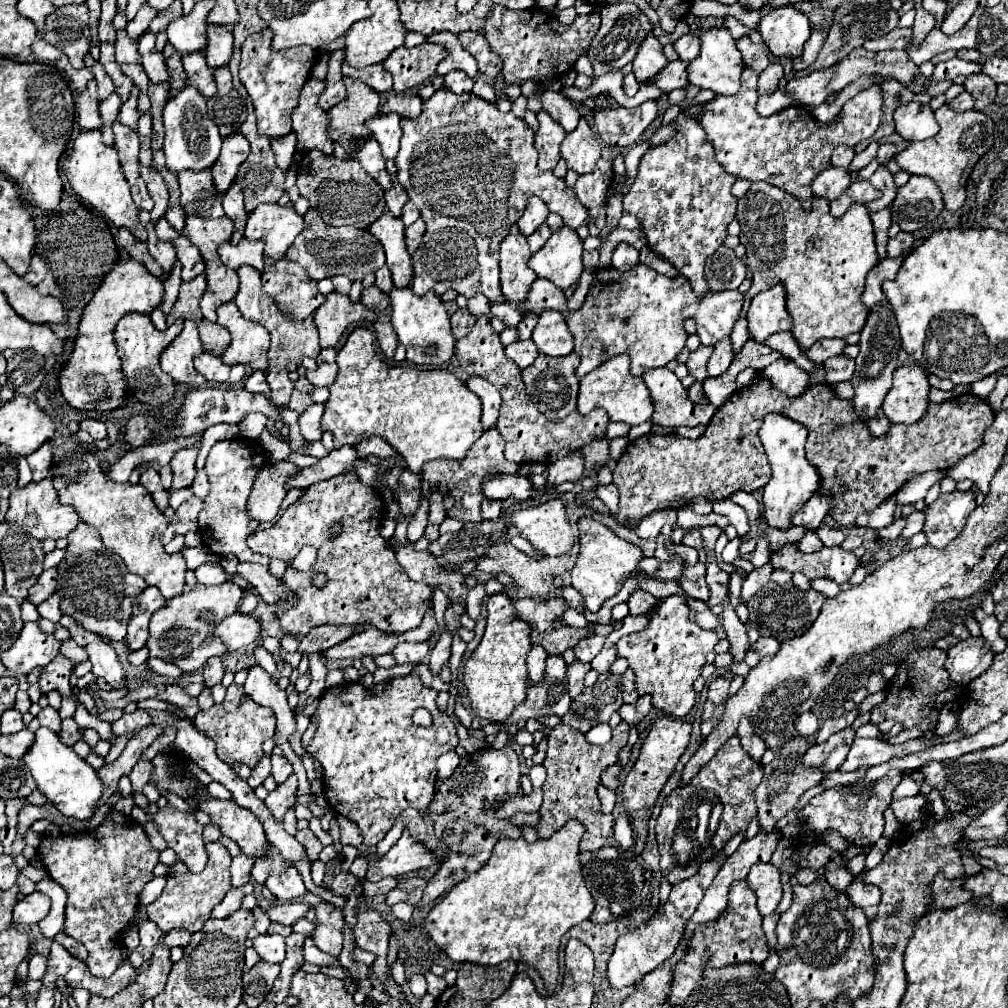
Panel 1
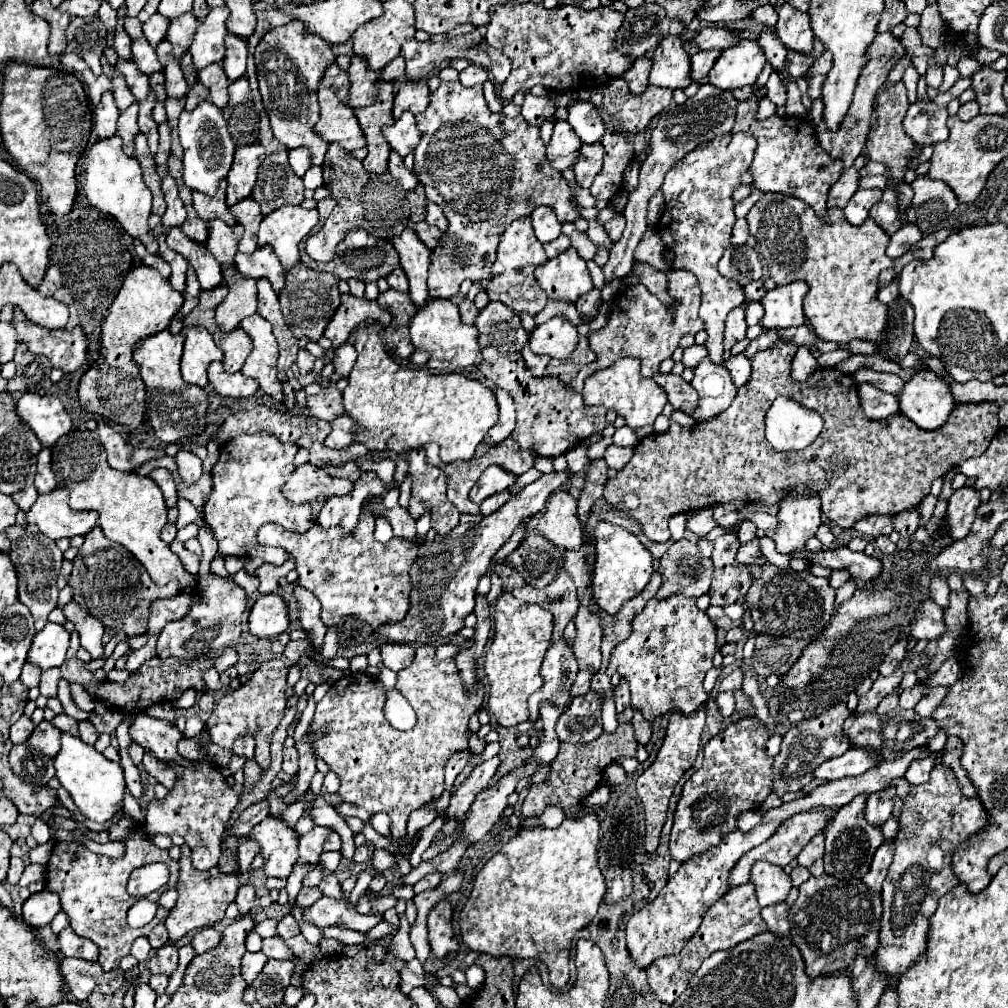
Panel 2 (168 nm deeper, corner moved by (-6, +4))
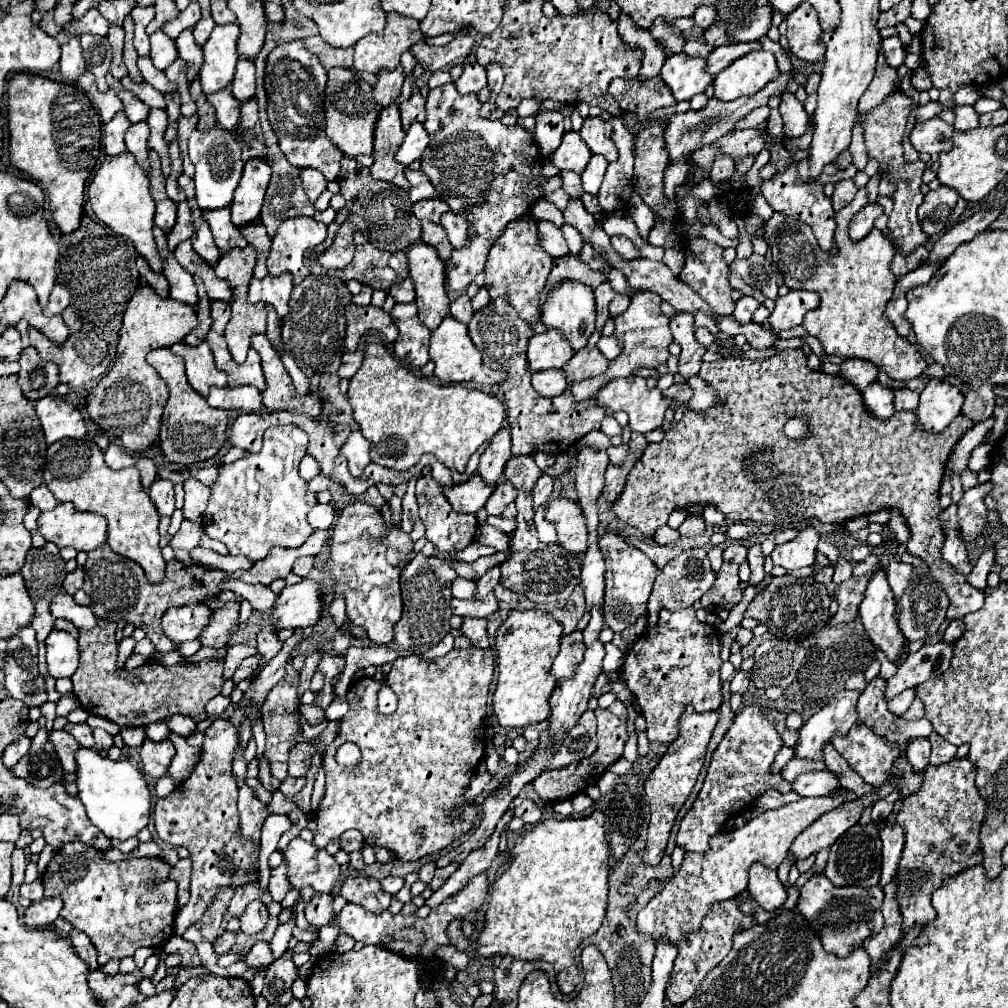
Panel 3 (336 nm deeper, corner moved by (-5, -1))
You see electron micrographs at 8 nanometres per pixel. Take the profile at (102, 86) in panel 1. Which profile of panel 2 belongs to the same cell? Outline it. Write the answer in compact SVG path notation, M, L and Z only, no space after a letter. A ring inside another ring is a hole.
M116 73L116 75L114 75L114 79L112 79L112 83L114 83L112 93L114 93L114 99L116 99L118 109L120 109L120 111L128 109L136 99L134 99L134 95L130 93L130 89L126 87L126 81L122 79L122 73Z

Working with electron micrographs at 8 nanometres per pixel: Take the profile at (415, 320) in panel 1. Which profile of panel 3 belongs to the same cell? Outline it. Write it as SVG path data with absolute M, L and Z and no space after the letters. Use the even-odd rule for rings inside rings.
M445 316L445 320L431 332L431 344L429 344L429 356L435 362L435 376L441 382L477 382L477 384L499 384L505 380L505 372L501 370L491 370L483 364L479 350L473 346L467 334L467 326L457 322L453 316Z

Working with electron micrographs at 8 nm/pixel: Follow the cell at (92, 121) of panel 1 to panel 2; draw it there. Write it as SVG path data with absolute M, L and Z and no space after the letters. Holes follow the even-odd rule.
M104 93L102 101L98 103L96 111L94 111L94 127L96 133L100 135L100 139L108 139L116 135L116 121L118 121L120 109L114 103L112 93Z

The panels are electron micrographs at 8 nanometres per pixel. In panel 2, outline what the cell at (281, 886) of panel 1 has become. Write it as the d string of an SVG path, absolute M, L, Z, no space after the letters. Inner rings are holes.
M302 887L300 895L298 895L298 899L296 899L296 905L302 907L302 909L306 909L306 907L310 907L312 903L316 903L320 897L322 897L322 893L320 893L318 887L312 887L312 889L310 889L310 887Z

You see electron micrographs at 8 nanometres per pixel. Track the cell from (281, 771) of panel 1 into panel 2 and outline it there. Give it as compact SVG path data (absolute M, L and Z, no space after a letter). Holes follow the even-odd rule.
M284 747L284 765L282 769L294 777L298 773L298 753L296 753L296 747Z

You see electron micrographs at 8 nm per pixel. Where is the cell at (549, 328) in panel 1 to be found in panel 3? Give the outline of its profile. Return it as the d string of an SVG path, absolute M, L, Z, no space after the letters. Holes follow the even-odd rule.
M547 330L543 334L535 334L529 340L527 360L531 372L547 368L563 368L571 356L573 348L559 330Z

